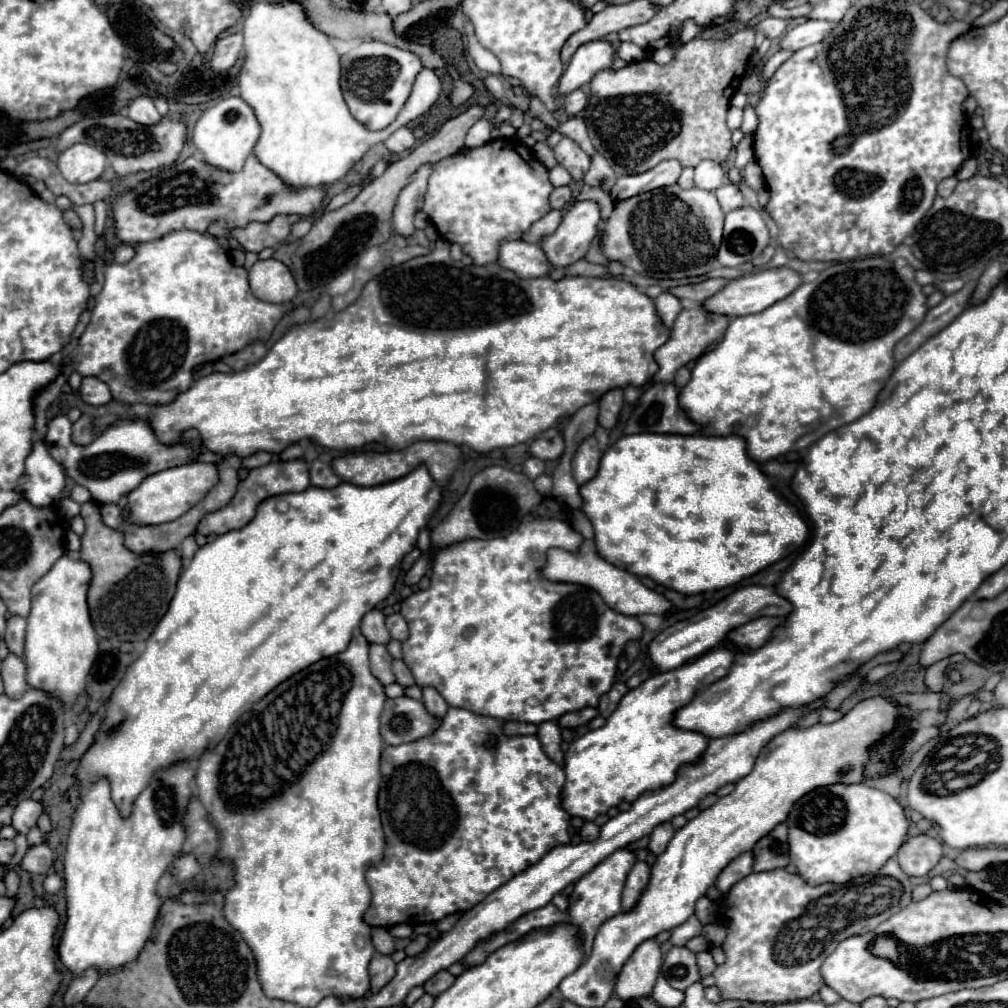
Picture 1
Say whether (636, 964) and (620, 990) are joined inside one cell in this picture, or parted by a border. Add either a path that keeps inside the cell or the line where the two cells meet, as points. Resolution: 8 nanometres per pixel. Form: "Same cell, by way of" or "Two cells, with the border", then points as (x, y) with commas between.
Same cell, by way of (632, 973)

